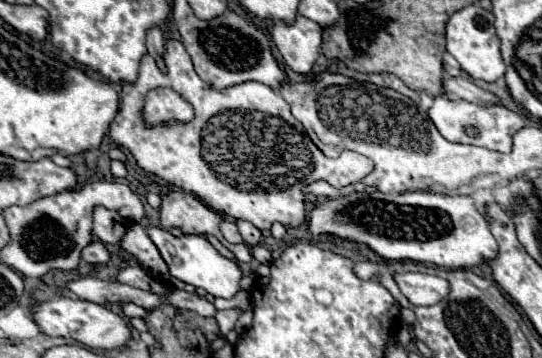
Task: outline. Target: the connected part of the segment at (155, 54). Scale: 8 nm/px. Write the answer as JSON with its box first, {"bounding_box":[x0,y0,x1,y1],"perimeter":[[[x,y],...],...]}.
{"bounding_box":[147,29,167,73],"perimeter":[[[149,29],[149,33],[147,33],[147,49],[149,49],[149,55],[157,61],[159,69],[161,69],[163,73],[167,73],[165,63],[163,63],[165,39],[163,39],[163,35],[161,35],[161,29]]]}

